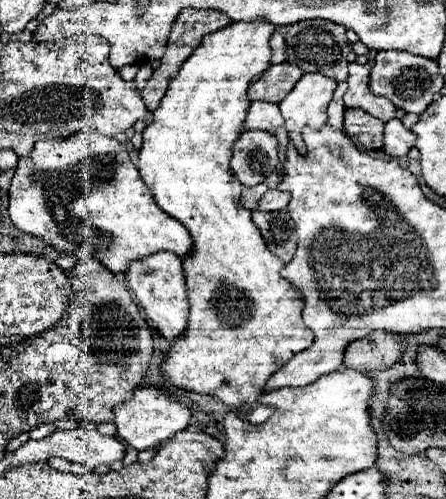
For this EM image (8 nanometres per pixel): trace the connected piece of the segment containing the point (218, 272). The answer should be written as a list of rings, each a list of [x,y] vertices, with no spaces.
[[[242,20],[230,22],[214,34],[206,34],[202,44],[192,52],[192,56],[182,64],[178,76],[170,82],[160,108],[154,112],[150,126],[144,130],[144,144],[138,162],[142,180],[150,188],[156,204],[166,214],[180,220],[194,238],[192,254],[182,260],[190,302],[188,332],[194,334],[184,332],[184,336],[172,344],[170,356],[164,358],[160,370],[164,378],[170,378],[178,388],[220,398],[232,412],[238,412],[238,416],[246,418],[250,424],[262,424],[274,412],[274,406],[260,402],[262,388],[268,378],[294,354],[310,348],[314,342],[312,330],[302,322],[302,294],[280,276],[284,262],[268,250],[262,234],[252,222],[252,212],[240,204],[242,184],[234,178],[228,166],[232,144],[242,134],[250,108],[246,90],[256,76],[270,68],[270,38],[276,30],[278,26],[268,20]]]

